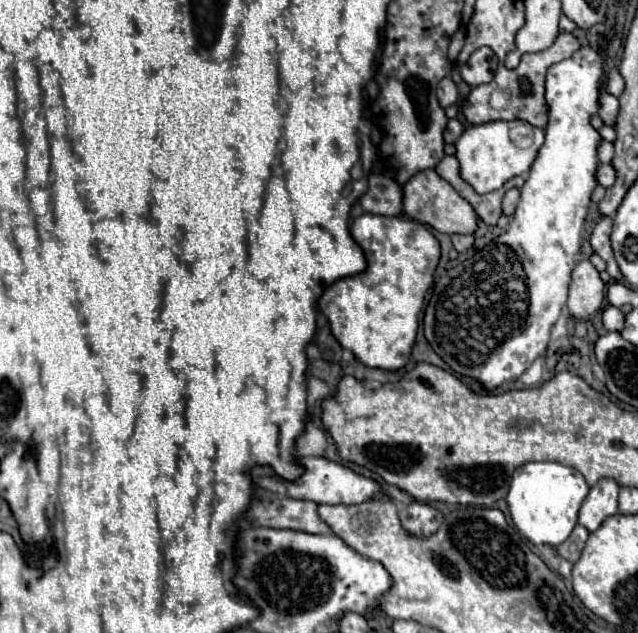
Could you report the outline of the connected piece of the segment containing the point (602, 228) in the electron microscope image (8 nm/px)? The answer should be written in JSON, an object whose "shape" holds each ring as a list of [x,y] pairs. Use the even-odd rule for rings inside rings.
{"shape":[[[602,217],[598,221],[598,225],[594,227],[592,231],[592,237],[590,237],[590,243],[592,243],[592,249],[594,253],[598,253],[606,263],[608,263],[608,273],[614,281],[620,281],[622,279],[622,273],[618,269],[618,263],[614,259],[614,253],[612,253],[612,247],[610,247],[610,231],[612,231],[612,217]]]}

